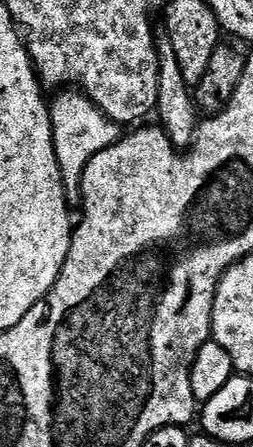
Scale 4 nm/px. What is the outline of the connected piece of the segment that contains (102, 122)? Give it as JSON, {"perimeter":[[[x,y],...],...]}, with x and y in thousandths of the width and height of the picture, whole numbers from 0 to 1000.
{"perimeter":[[[253,206],[237,228],[209,226],[198,244],[206,251],[206,302],[213,304],[213,340],[229,349],[229,376],[245,385],[261,447],[316,443],[324,394],[340,385],[340,367],[387,349],[419,331],[435,331],[482,304],[478,275],[439,273],[356,221],[316,206]]]}

